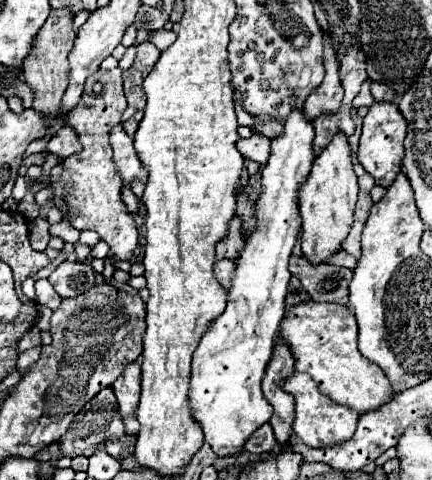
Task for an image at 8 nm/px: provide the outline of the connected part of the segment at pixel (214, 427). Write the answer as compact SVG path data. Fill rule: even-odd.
M293 110L289 118L283 122L285 132L283 136L271 140L271 156L267 166L263 168L261 178L261 196L257 198L257 228L251 232L249 238L245 238L245 248L239 256L239 262L235 266L235 280L227 294L227 308L225 312L209 326L209 332L203 336L199 348L193 354L193 376L189 384L189 408L195 422L201 424L201 430L205 434L205 442L213 448L213 452L219 458L235 456L243 452L243 446L247 442L247 436L251 436L259 426L269 422L273 408L265 400L261 392L261 380L267 370L267 364L271 360L275 338L279 336L279 324L285 314L285 294L289 284L289 256L295 246L299 228L301 228L301 216L299 216L299 184L307 180L307 172L313 164L313 148L311 140L315 138L313 124L305 120L305 114L301 110Z

